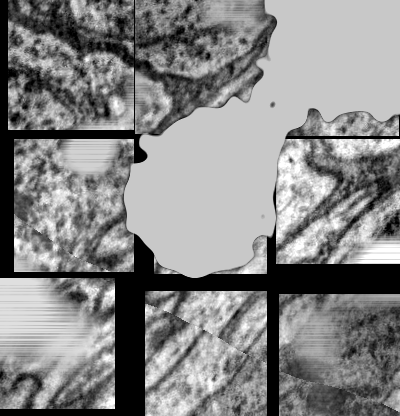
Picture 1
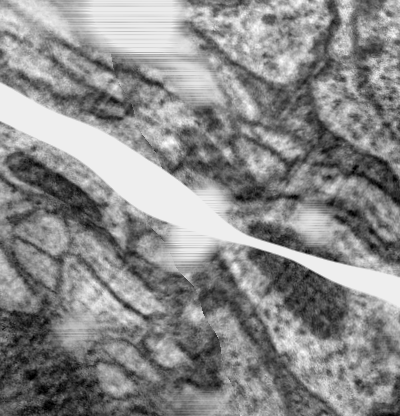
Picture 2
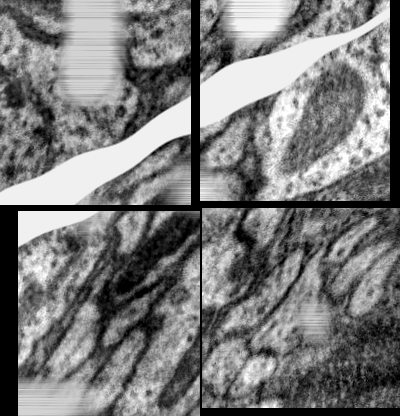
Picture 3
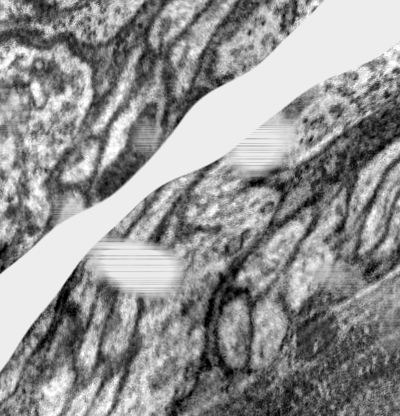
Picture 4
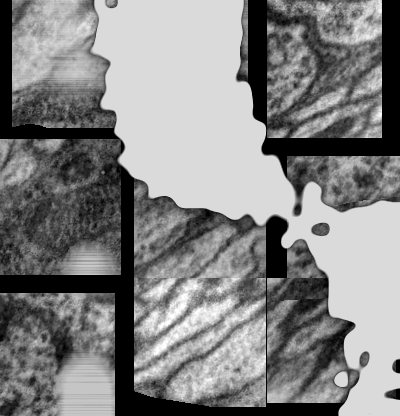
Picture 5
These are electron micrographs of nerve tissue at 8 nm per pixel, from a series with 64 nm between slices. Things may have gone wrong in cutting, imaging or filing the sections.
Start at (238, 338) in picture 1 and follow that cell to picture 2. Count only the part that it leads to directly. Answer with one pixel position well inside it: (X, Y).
(49, 233)

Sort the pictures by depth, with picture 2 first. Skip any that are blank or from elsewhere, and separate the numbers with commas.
2, 3, 5, 4, 1

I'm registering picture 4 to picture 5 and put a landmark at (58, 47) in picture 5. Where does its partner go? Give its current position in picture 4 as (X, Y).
(156, 415)

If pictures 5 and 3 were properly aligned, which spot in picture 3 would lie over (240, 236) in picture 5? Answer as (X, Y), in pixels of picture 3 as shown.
(322, 245)

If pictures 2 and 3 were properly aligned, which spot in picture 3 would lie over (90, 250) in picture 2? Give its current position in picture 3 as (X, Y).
(234, 331)

